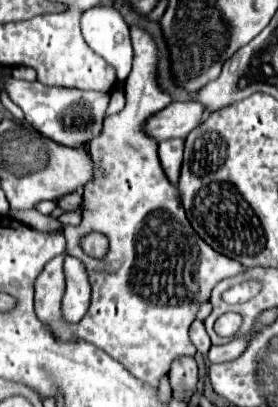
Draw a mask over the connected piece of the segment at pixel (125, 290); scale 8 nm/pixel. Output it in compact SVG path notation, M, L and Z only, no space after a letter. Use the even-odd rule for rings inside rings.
M130 28L132 48L134 48L134 62L132 72L124 82L124 94L126 94L126 106L122 112L114 116L104 118L104 132L96 136L90 144L90 156L104 168L104 176L96 176L88 188L84 188L84 210L82 210L82 222L78 226L64 224L66 234L66 252L74 258L80 258L86 264L90 284L92 284L92 302L86 312L86 316L78 324L68 324L60 316L60 298L62 298L62 262L64 254L56 256L46 264L42 274L36 280L36 314L40 320L48 322L56 336L60 340L78 340L84 338L92 342L94 346L108 352L114 360L118 360L132 376L136 376L142 382L158 386L160 378L168 374L170 362L178 356L194 356L196 348L188 338L188 328L196 318L198 308L210 300L210 292L216 286L218 280L236 276L244 272L244 266L228 256L218 254L212 250L192 228L186 218L186 212L180 204L180 196L174 184L168 182L164 170L160 168L158 160L158 144L148 138L140 126L146 118L150 118L154 112L160 112L170 104L170 96L164 94L156 84L156 44L150 34L146 34L142 28ZM90 230L98 230L108 236L110 240L110 252L102 260L94 260L84 254L80 248L80 236L84 236Z

